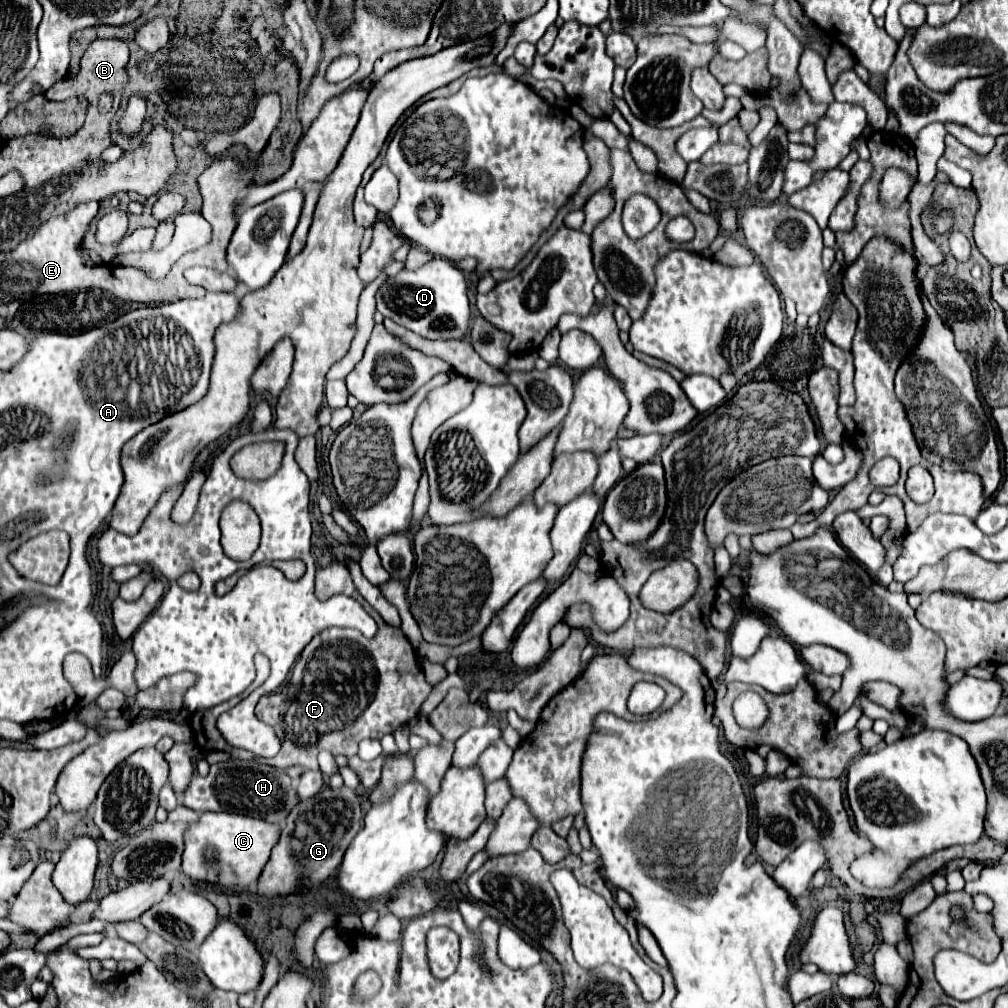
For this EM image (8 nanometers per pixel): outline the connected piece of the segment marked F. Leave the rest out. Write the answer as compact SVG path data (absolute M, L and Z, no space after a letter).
M341 563L323 567L315 575L317 599L329 599L335 593L343 593L365 607L379 625L377 637L367 641L355 629L327 629L311 639L295 663L297 671L293 673L293 679L283 691L263 695L257 703L257 717L277 727L283 745L281 757L255 757L257 763L267 763L277 769L291 765L317 769L317 753L321 749L327 749L333 755L353 757L357 755L361 739L381 739L385 733L393 733L399 725L417 717L421 703L433 691L407 637L401 629L387 625L381 615L367 605L355 589L349 569Z

